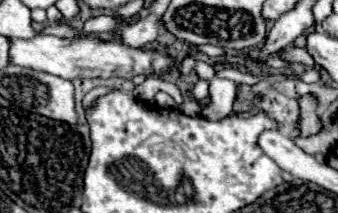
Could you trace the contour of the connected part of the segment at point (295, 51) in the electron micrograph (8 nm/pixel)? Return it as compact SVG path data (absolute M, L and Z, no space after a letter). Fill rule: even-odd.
M290 45L288 49L282 51L280 57L288 59L288 61L292 61L292 63L302 63L302 65L306 65L306 67L314 67L314 59L312 59L312 55L308 53L308 49L304 49L304 47L294 47L294 45Z

